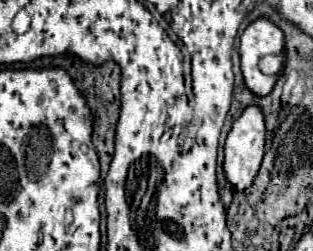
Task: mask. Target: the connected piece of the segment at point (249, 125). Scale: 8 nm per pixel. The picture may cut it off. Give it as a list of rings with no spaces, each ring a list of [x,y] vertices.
[[[247,106],[233,122],[225,144],[225,174],[233,190],[245,190],[265,154],[265,116],[259,106]]]

